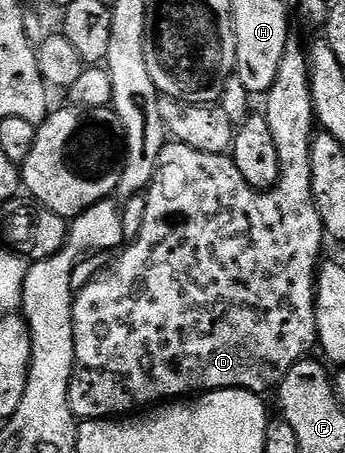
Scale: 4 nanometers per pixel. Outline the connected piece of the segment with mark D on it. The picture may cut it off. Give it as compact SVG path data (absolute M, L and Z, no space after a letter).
M296 45L288 46L282 57L282 65L278 65L278 77L274 77L274 85L266 93L267 99L266 118L270 125L270 133L274 133L274 145L278 145L280 162L280 176L276 186L269 187L266 191L258 191L245 179L240 178L234 161L228 155L202 153L198 149L190 149L190 145L185 143L169 142L162 149L160 164L156 166L152 184L144 195L146 215L143 218L140 235L135 242L129 242L119 252L121 255L117 257L116 264L109 271L102 272L93 283L88 283L81 291L79 288L75 292L72 300L74 361L68 386L68 404L77 420L124 417L129 413L163 404L165 401L176 401L181 397L205 391L246 389L257 393L265 393L264 391L268 390L271 392L279 387L295 363L305 358L311 352L308 351L311 347L317 346L316 272L322 262L320 246L326 242L326 234L311 191L310 149L314 138L314 116L308 76L308 56L303 46L301 48Z

